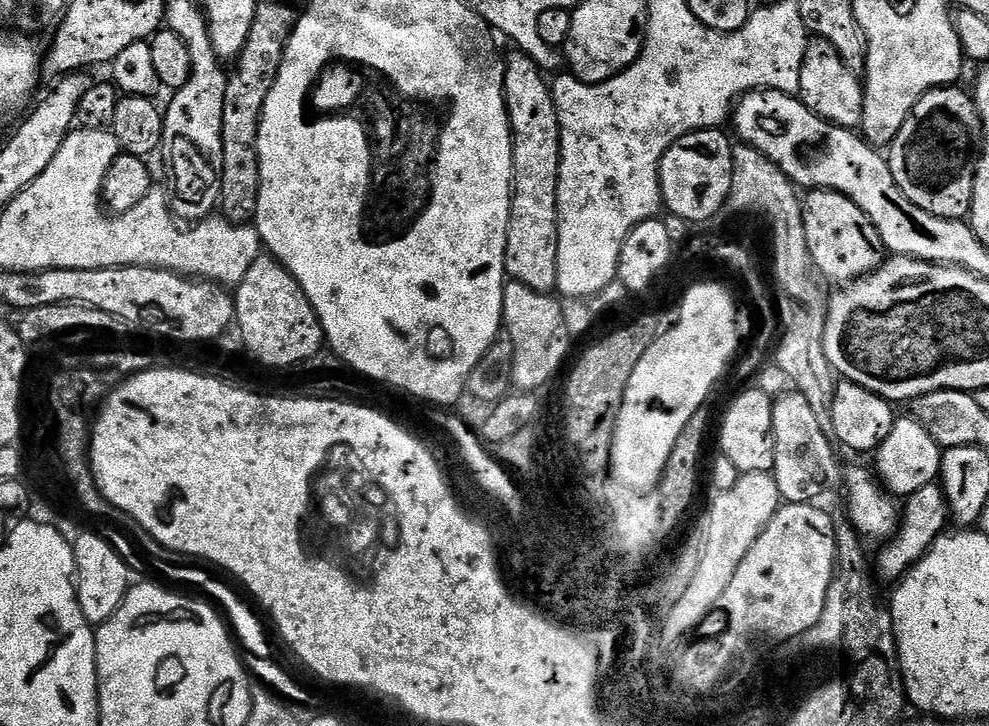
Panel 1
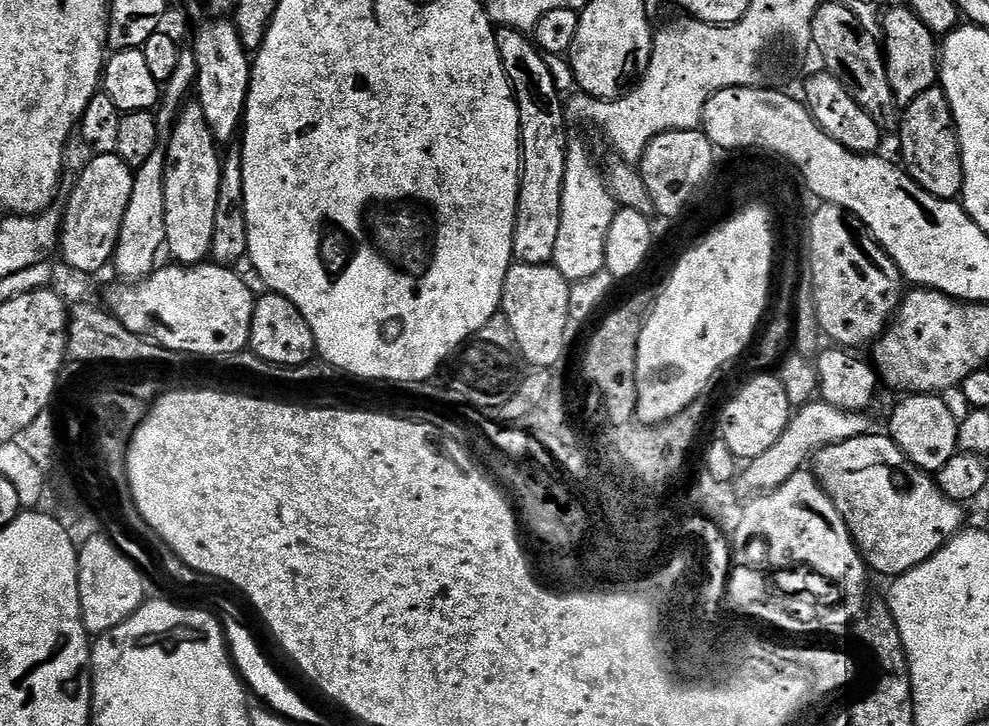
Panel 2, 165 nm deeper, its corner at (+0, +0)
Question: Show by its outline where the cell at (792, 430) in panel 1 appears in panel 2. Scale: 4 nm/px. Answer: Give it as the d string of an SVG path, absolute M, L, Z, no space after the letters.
M865 434L819 448L810 461L810 471L821 490L834 502L838 514L842 514L860 555L864 557L864 563L875 575L877 572L880 576L895 578L929 560L947 540L951 540L961 531L965 523L964 512L957 501L942 494L942 490L929 473L914 466L914 462L910 462L910 458L902 454L891 435L872 435Z

